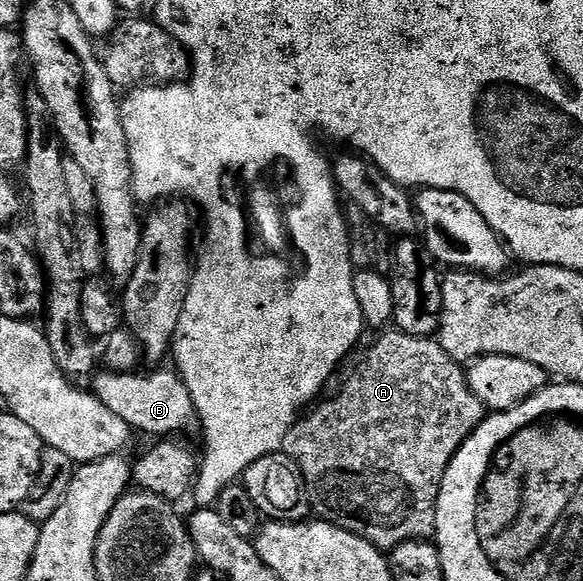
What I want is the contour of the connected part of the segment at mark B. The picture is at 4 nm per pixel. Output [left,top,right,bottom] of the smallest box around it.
[92,369,199,437]

